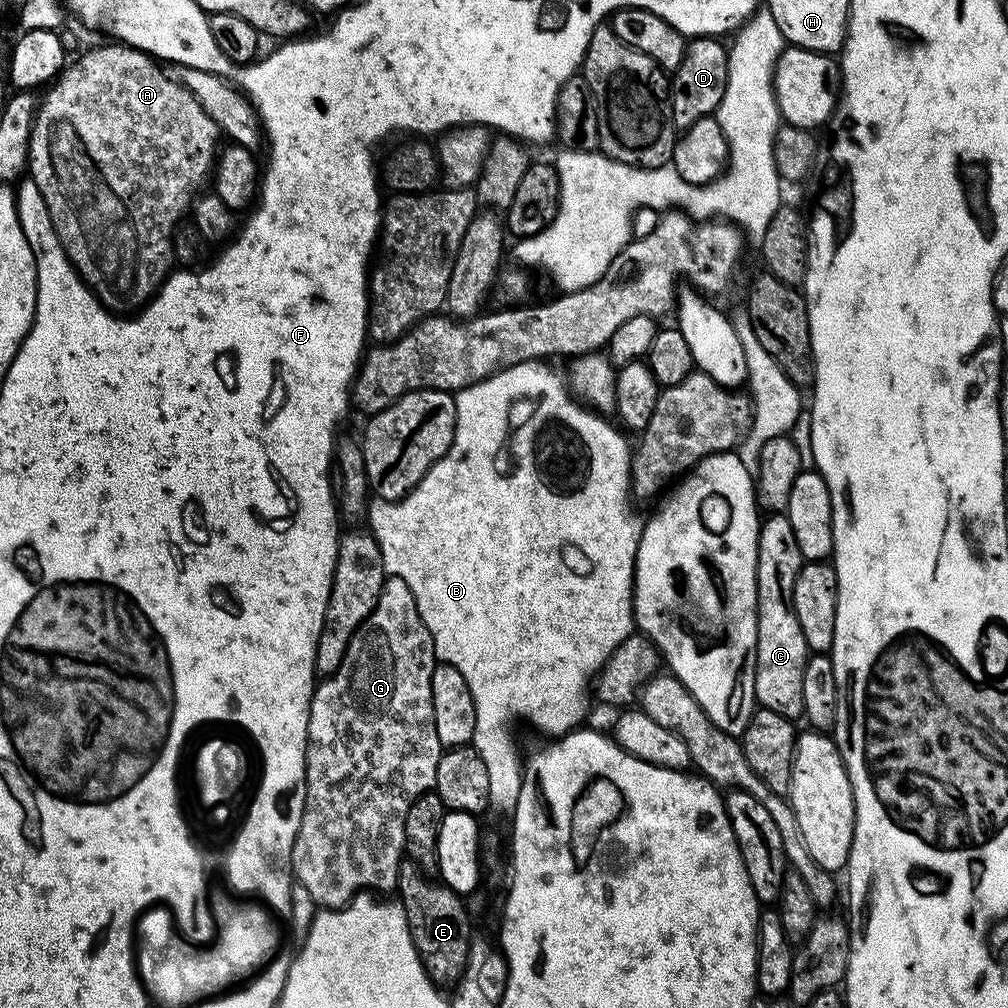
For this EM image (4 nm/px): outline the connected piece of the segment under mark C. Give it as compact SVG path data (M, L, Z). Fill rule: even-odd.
M765 515L760 526L756 551L758 642L754 690L759 707L774 710L774 714L782 714L793 722L799 721L804 715L802 670L806 670L806 662L810 655L806 638L802 638L802 626L798 626L798 618L792 605L794 582L805 562L804 555L798 550L794 529L790 526L787 515Z

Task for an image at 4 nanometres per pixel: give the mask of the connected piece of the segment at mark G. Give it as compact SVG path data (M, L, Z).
M388 576L380 591L376 608L364 619L362 626L358 626L354 638L350 638L350 646L346 646L342 666L338 666L338 670L333 676L323 677L312 693L312 705L308 719L306 778L304 779L306 794L304 795L302 822L298 826L298 834L294 838L292 847L292 874L295 883L306 886L306 890L310 890L312 901L321 909L343 908L358 894L367 892L388 894L384 892L391 893L396 887L398 870L406 856L404 851L406 814L416 799L435 789L438 778L438 762L442 755L442 749L438 742L438 730L434 727L434 702L430 694L430 678L434 678L437 663L430 630L426 630L426 626L418 614L414 594L410 594L410 586L406 586L406 582L402 582L402 578Z

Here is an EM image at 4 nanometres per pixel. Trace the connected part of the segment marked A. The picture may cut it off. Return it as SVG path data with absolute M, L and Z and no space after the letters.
M120 42L108 43L112 44L106 45L105 48L90 49L77 64L69 63L47 89L49 92L45 94L44 100L42 96L36 109L36 116L32 119L27 171L30 173L31 180L38 186L42 198L46 198L46 210L50 210L54 230L62 242L64 253L80 275L80 279L91 288L92 293L100 299L105 308L116 314L132 314L143 308L155 296L165 278L173 271L174 237L181 227L180 219L183 216L185 219L189 215L194 197L205 187L204 179L207 176L209 179L213 171L222 133L214 120L206 114L206 110L202 110L194 94L190 94L190 90L169 73L168 77L160 69L163 67L148 53L138 48L127 47Z

